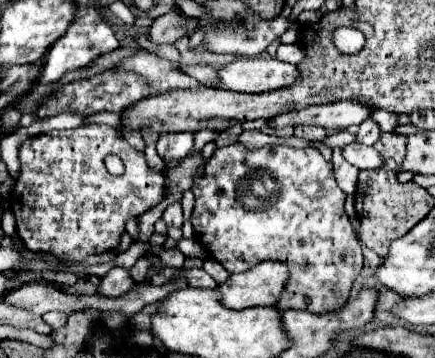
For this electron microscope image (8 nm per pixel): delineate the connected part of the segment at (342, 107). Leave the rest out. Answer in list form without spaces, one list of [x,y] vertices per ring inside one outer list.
[[[340,101],[330,105],[312,105],[300,111],[288,111],[268,119],[268,127],[296,127],[296,125],[320,125],[324,129],[346,129],[368,119],[370,107],[360,107],[360,103]]]

